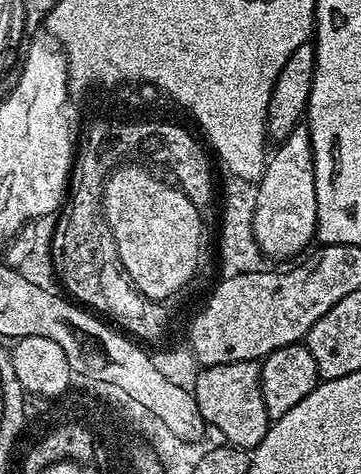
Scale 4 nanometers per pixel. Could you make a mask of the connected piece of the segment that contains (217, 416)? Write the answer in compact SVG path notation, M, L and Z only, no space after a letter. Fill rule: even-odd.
M254 360L230 362L229 364L210 364L199 369L194 389L198 408L207 427L217 428L233 448L255 450L266 438L270 427L270 417L266 402L262 402L260 385L260 364Z

